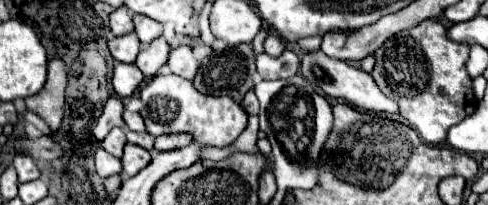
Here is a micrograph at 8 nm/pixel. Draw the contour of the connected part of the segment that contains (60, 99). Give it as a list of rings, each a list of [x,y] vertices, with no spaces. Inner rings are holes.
[[[49,60],[49,74],[45,86],[35,96],[25,98],[27,110],[43,118],[51,128],[51,132],[57,132],[63,120],[65,84],[67,84],[65,64],[61,60]]]

